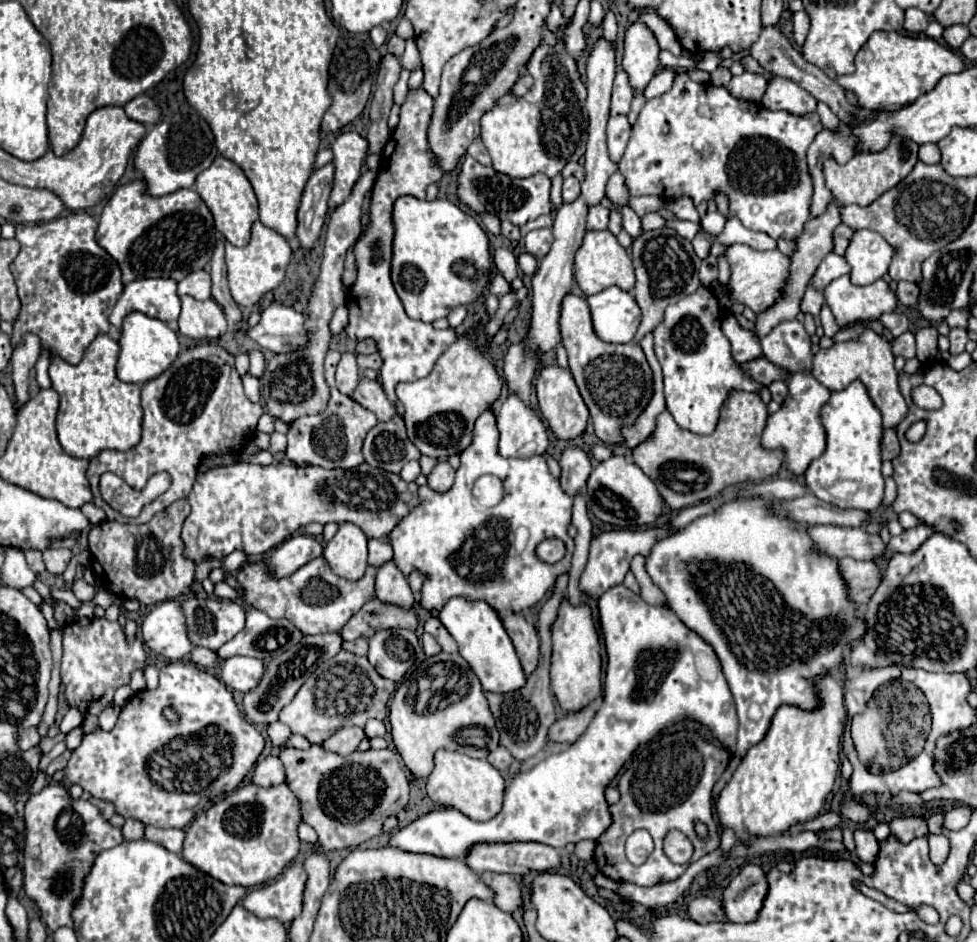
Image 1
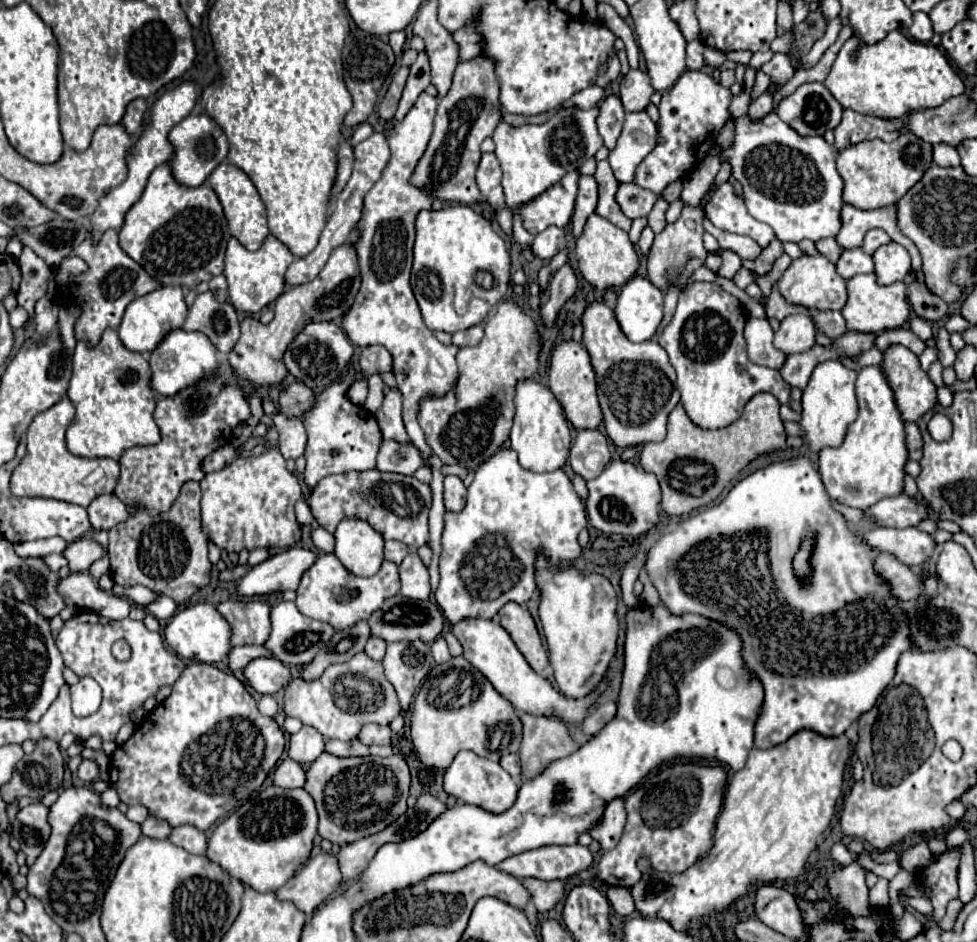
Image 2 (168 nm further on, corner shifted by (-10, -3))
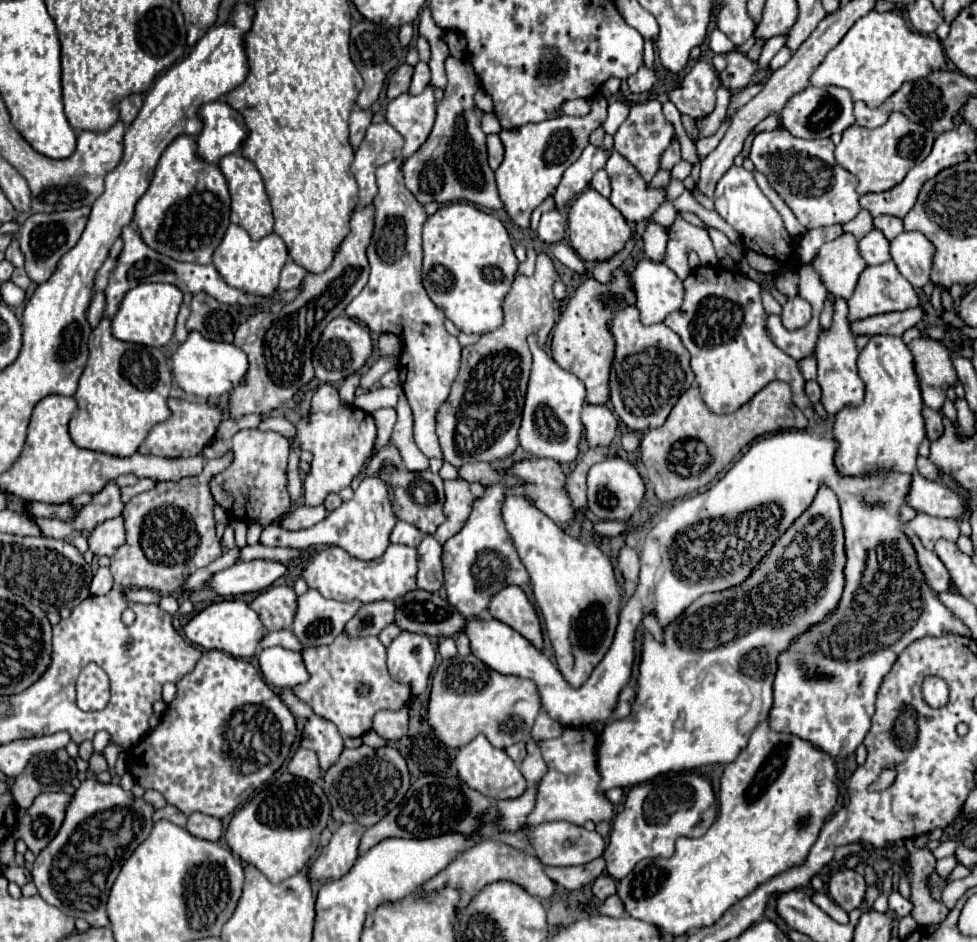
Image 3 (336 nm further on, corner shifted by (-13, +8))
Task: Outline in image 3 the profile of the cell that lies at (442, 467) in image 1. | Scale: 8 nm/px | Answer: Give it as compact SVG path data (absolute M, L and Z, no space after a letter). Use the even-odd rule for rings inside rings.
M462 477L448 479L444 481L444 485L446 485L446 501L444 501L446 521L434 533L434 539L440 545L444 545L448 537L460 531L460 525L464 525L464 521L468 519L472 511L472 501L474 501L470 485Z

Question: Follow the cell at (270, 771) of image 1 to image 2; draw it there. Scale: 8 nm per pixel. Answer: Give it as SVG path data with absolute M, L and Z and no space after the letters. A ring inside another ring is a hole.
M285 758L275 768L275 784L281 788L301 788L305 786L305 770L299 762Z

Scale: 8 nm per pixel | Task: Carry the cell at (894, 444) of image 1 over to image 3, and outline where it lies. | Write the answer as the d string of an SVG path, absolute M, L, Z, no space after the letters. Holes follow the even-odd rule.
M924 407L922 415L924 415L924 423L926 423L926 437L930 441L936 441L942 433L942 415L930 407Z

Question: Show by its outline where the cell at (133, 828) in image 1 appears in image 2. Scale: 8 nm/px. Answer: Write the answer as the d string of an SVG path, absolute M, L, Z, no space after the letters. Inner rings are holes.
M149 816L149 818L141 824L141 830L143 830L143 836L151 836L151 838L169 838L171 826L169 826L167 820L159 820L159 818Z

